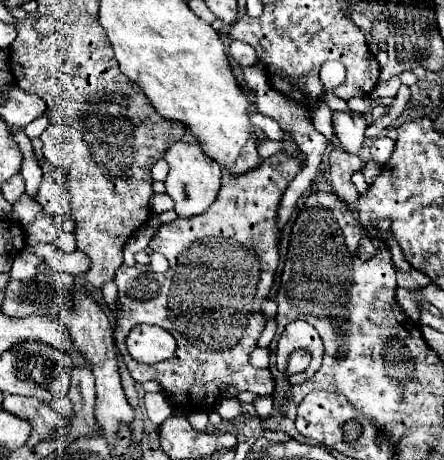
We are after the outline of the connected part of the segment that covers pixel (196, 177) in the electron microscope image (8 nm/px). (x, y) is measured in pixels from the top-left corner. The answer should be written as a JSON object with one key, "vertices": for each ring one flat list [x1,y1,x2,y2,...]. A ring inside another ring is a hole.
{"vertices":[[176,141,172,143,162,157,168,165,170,165,170,173,164,181,166,185,166,193,174,199,176,207,174,211,178,213,178,217,192,217,192,215,200,215,204,213,210,203,216,199,218,187,220,187,220,165,208,157,198,141]]}

